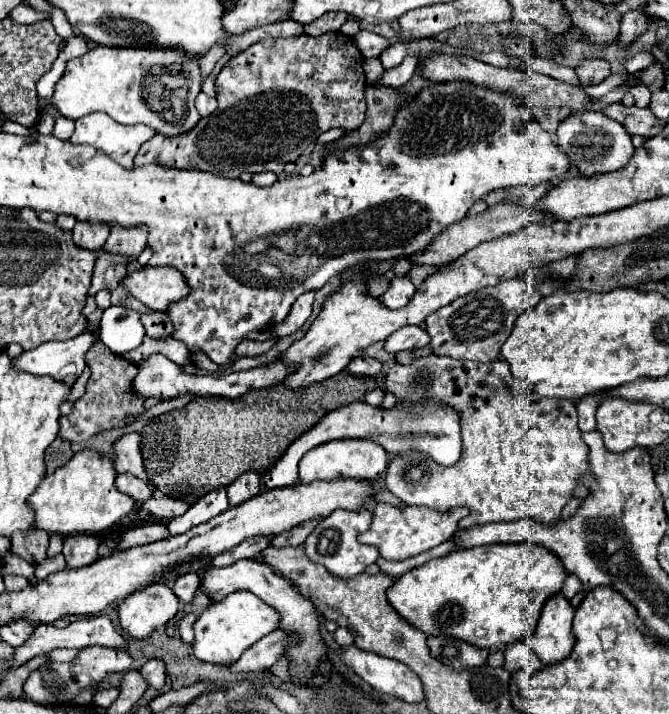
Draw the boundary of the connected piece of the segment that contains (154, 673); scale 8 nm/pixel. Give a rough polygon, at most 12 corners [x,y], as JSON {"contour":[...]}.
{"contour":[[149,660],[139,672],[151,686],[163,686],[165,662]]}

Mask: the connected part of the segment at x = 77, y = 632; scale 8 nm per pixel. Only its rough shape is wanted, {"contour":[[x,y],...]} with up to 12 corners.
{"contour":[[109,616],[39,624],[13,666],[55,648],[127,648]]}

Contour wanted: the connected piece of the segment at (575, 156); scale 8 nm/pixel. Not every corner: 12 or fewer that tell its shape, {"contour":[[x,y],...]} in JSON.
{"contour":[[603,112],[565,118],[561,150],[585,176],[613,172],[635,152]]}

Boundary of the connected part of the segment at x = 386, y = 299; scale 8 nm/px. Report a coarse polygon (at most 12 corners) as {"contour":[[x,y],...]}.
{"contour":[[395,276],[379,296],[391,310],[403,308],[415,294],[407,276]]}

